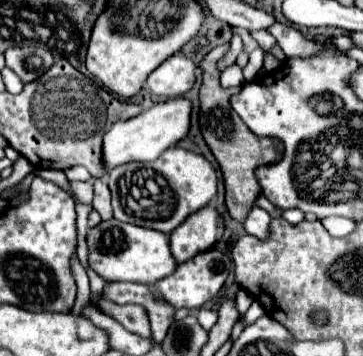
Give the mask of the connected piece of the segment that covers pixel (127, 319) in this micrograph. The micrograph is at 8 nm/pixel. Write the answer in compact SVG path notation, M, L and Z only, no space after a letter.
M102 297L98 299L98 309L102 309L104 313L108 313L110 317L114 317L124 329L128 329L130 333L136 333L140 337L148 337L152 339L152 331L150 331L150 321L148 321L148 313L142 305L116 305L110 301L104 301Z

